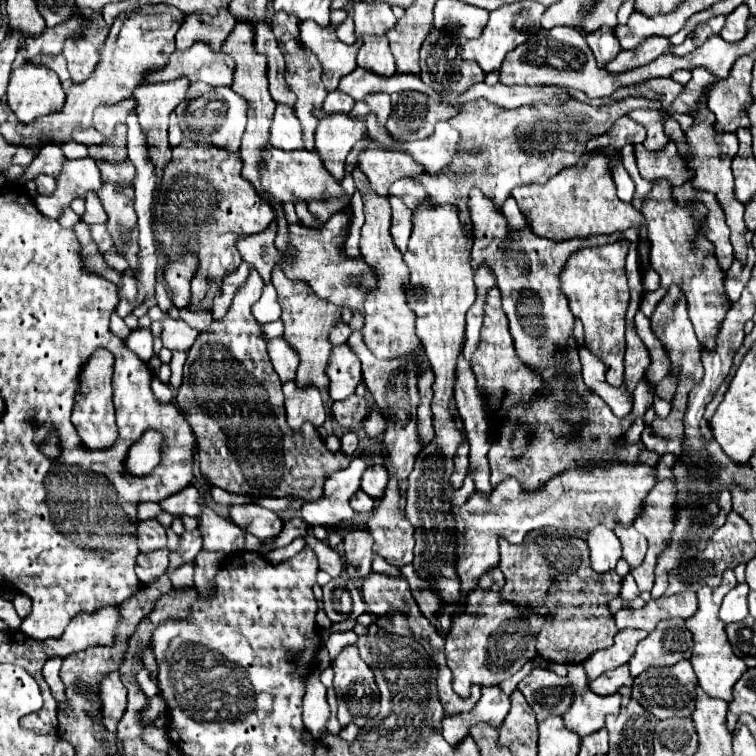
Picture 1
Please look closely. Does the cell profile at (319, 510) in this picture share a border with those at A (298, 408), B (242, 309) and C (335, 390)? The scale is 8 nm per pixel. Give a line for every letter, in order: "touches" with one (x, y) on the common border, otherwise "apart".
A: apart
B: touches (335, 472)
C: apart

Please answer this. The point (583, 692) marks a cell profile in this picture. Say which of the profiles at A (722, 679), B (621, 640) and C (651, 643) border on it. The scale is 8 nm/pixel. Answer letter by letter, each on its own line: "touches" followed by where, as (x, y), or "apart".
A: apart
B: touches (585, 671)
C: apart

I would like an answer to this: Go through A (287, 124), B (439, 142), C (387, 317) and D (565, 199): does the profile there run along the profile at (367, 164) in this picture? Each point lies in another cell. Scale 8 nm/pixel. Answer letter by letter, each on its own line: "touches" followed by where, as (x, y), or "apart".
A: apart
B: touches (416, 160)
C: touches (369, 182)
D: apart

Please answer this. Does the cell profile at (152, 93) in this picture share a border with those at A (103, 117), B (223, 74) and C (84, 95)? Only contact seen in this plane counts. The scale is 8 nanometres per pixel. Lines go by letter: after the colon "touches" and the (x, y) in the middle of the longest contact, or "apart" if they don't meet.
A: touches (135, 102)
B: touches (169, 81)
C: touches (136, 87)

